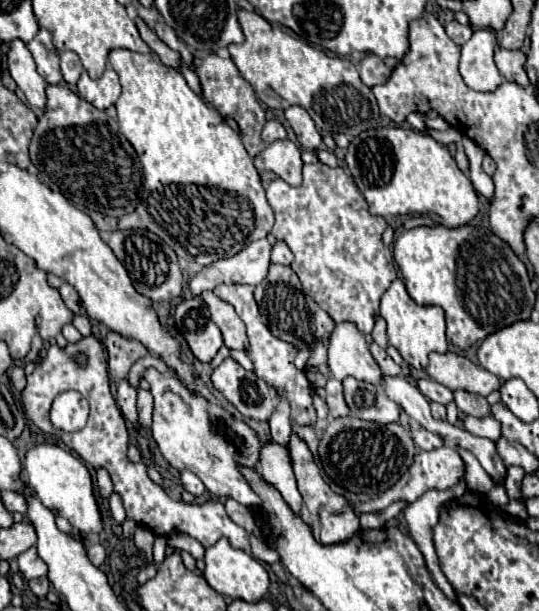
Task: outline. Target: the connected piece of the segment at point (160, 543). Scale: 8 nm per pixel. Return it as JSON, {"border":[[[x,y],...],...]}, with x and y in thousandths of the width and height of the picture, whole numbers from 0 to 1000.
{"border":[[[291,876],[288,879],[288,892],[284,892],[284,912],[288,912],[291,925],[306,915],[306,899],[310,899],[310,879],[306,876]]]}

